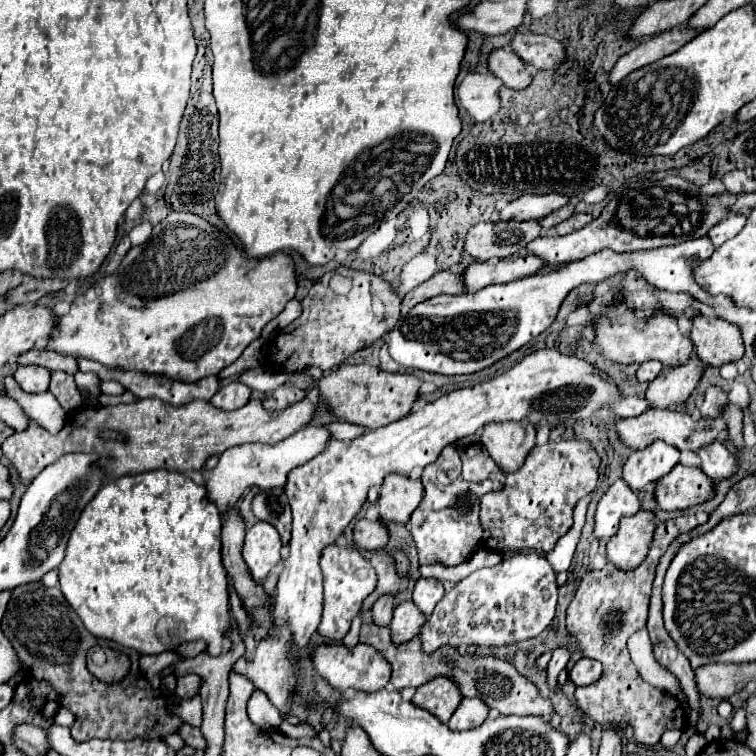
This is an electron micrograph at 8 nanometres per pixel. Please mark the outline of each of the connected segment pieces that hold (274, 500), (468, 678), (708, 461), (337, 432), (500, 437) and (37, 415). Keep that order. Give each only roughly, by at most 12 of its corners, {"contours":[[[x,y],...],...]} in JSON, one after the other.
{"contours":[[[282,488],[252,498],[252,512],[290,542],[292,512]],[[362,624],[360,642],[392,664],[392,686],[438,676],[500,714],[554,710],[510,662],[458,648],[394,646],[390,628]],[[720,442],[696,454],[702,472],[726,480],[738,472],[738,458]],[[332,422],[326,426],[338,440],[362,436],[366,428],[350,422]],[[488,424],[480,440],[506,472],[536,446],[536,428]],[[13,376],[6,395],[28,417],[55,435],[66,411],[50,392],[24,392]]]}

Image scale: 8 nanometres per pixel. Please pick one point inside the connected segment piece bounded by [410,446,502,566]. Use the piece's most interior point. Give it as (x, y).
(446, 528)

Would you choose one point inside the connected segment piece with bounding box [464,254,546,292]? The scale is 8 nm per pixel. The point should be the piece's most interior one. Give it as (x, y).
(481, 274)

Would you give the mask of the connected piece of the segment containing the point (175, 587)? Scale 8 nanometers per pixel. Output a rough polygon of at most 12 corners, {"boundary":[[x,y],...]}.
{"boundary":[[108,478],[70,534],[60,590],[140,654],[230,612],[206,488]]}

